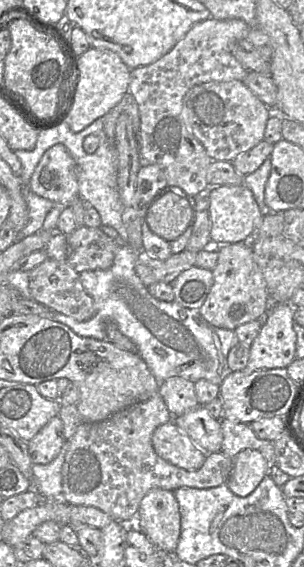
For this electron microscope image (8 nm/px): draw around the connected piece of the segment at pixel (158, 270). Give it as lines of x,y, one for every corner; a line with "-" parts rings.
141,249
137,255
135,272
146,287
157,282
171,283
181,272
195,266
197,253
185,249
166,260
160,260

